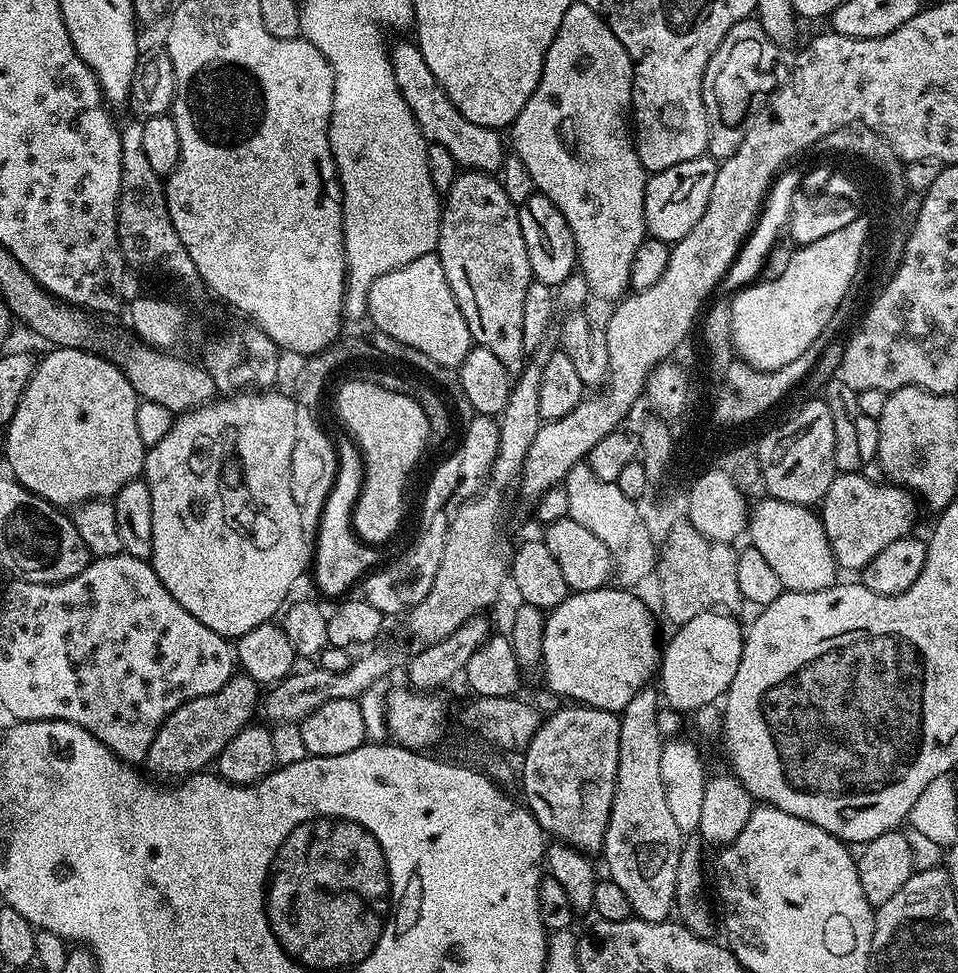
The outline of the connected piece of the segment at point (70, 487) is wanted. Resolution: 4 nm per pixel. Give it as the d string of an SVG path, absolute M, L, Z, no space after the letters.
M53 347L48 351L52 352L46 353L44 357L42 355L39 357L34 374L30 378L30 382L18 402L18 410L14 410L14 418L9 422L6 431L3 433L3 436L5 435L4 456L8 459L9 470L12 471L9 473L26 490L30 490L36 496L42 497L43 500L56 505L61 510L67 509L67 504L79 506L88 503L90 500L108 500L109 498L114 498L118 494L118 490L122 490L122 486L126 486L126 482L141 479L144 471L146 445L142 442L142 437L138 435L138 410L141 405L138 403L134 386L130 386L126 374L121 368L116 367L111 360L97 354L95 351L82 348L58 347Z

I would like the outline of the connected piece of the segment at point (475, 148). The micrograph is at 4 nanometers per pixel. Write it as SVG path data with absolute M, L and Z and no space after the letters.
M411 39L404 40L401 44L393 43L390 55L394 82L400 88L406 106L410 106L424 139L446 146L446 150L450 150L450 154L461 169L489 174L499 173L500 163L506 155L505 137L503 140L500 137L503 135L497 129L478 126L460 113L458 106L450 102L446 90L442 90L438 78L430 74L430 66L426 66L426 58L422 58L422 50Z

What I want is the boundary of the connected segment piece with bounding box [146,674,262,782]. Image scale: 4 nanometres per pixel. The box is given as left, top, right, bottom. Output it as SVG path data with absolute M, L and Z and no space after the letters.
M233 674L226 686L222 686L222 690L214 690L214 694L206 694L178 706L178 710L174 710L174 714L170 714L166 722L162 722L158 734L154 734L146 768L160 782L179 782L185 776L195 776L196 773L205 771L219 756L226 742L230 742L234 734L248 727L255 717L252 715L258 712L261 700L261 685L243 674Z

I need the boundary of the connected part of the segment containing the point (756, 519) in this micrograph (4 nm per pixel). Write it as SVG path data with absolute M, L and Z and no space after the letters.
M763 499L751 505L746 536L752 539L749 540L751 547L756 548L777 572L778 582L782 582L784 589L789 592L817 592L837 583L838 565L819 515L803 504Z

